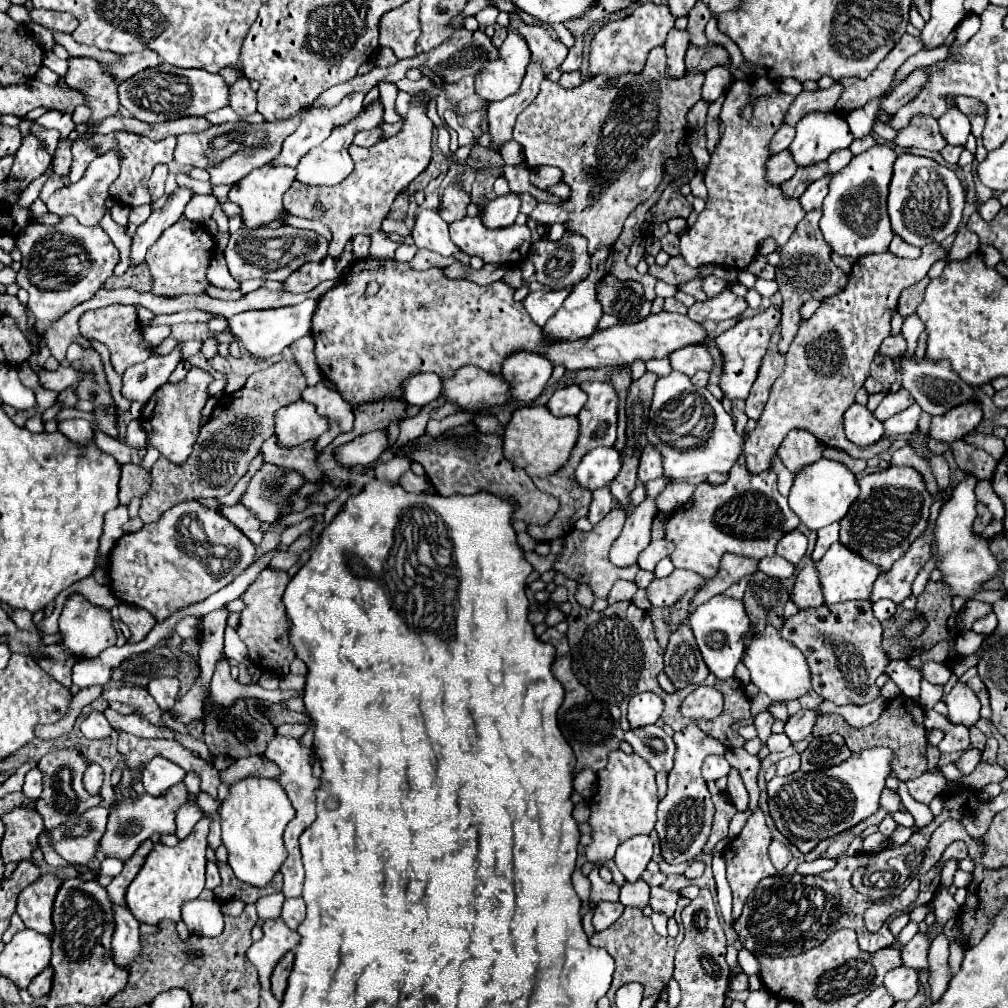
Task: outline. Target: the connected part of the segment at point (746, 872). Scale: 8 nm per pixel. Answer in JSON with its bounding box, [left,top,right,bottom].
[725,810,775,920]

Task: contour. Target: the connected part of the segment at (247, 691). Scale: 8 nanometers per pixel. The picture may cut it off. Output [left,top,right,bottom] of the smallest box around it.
[211,658,303,706]

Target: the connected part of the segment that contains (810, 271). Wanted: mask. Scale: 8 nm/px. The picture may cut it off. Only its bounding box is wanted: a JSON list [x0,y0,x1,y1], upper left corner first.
[775,210,847,354]

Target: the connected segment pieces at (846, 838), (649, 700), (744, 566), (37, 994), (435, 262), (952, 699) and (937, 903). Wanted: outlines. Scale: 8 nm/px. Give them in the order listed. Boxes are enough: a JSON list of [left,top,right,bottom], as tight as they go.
[[805,806,887,862],[627,692,663,728],[695,554,759,606],[29,966,53,998],[409,250,455,270],[943,682,979,726],[933,887,960,927]]

